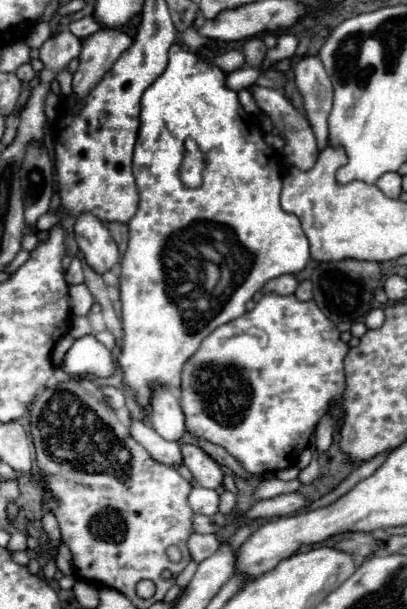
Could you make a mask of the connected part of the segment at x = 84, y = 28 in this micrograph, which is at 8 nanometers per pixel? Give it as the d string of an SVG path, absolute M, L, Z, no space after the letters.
M85 16L85 18L69 24L69 32L71 32L73 36L77 36L79 40L85 40L87 36L95 34L97 30L99 30L99 24L97 24L91 16Z

